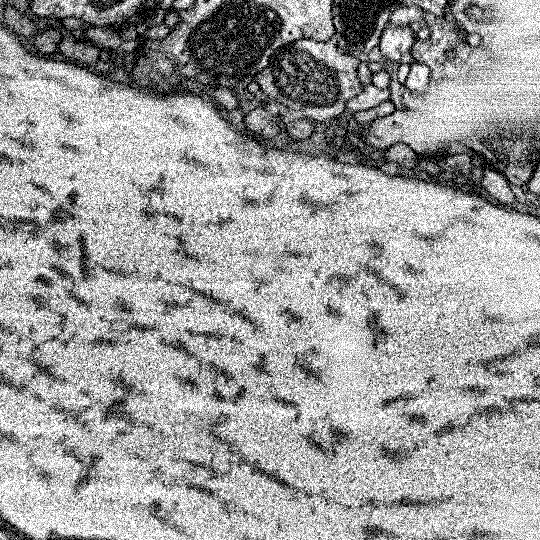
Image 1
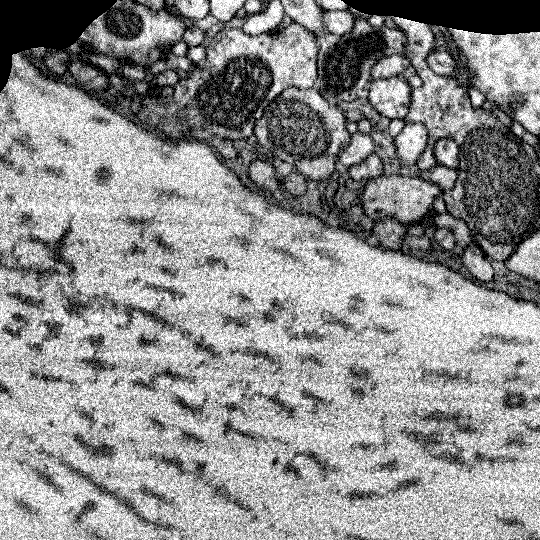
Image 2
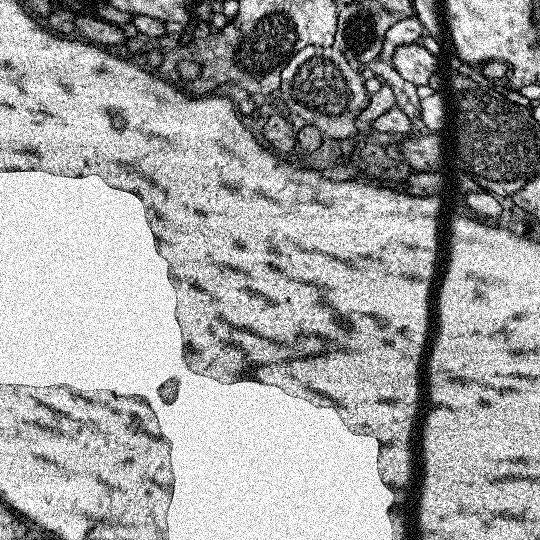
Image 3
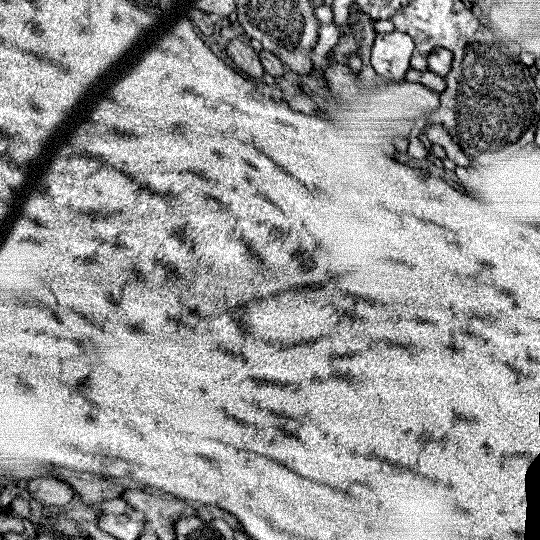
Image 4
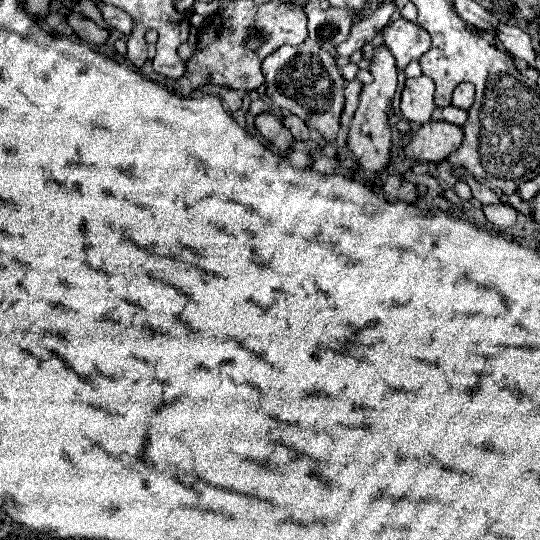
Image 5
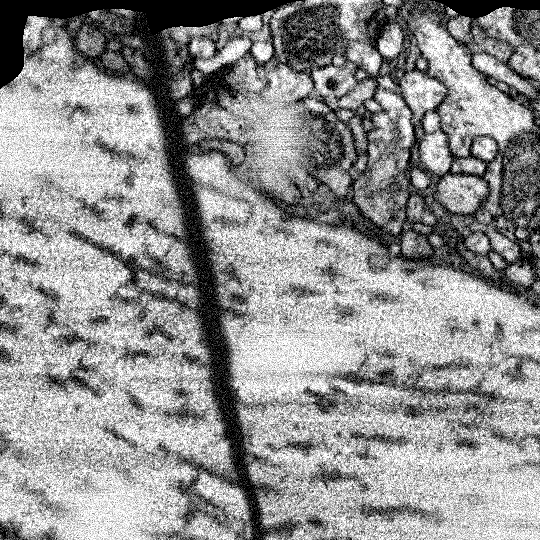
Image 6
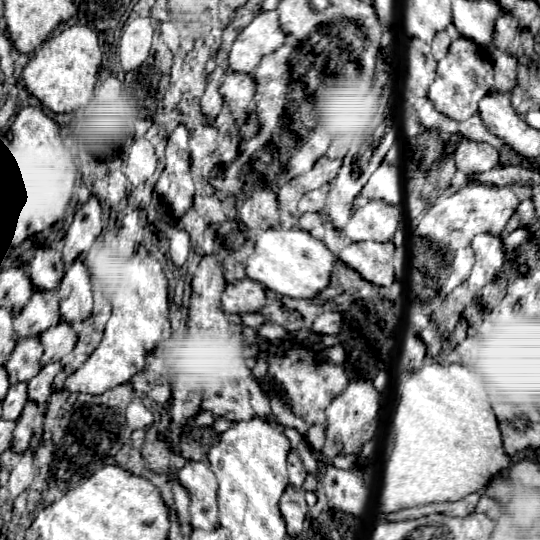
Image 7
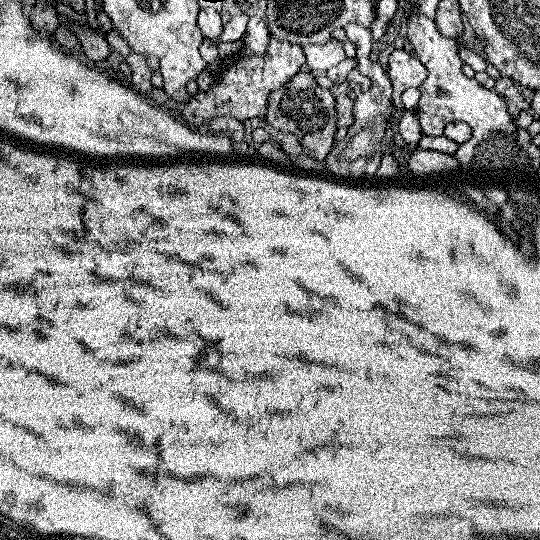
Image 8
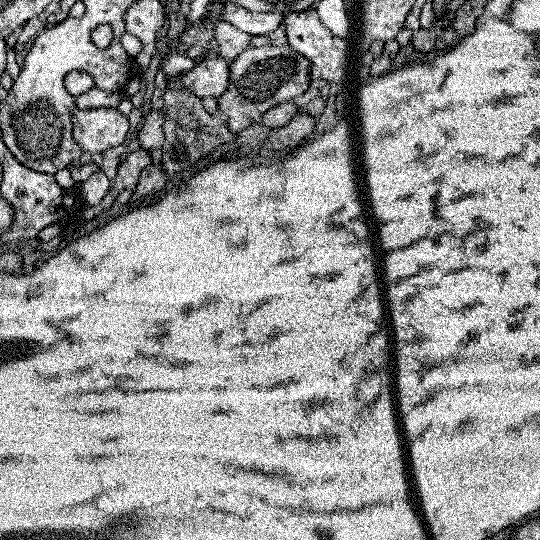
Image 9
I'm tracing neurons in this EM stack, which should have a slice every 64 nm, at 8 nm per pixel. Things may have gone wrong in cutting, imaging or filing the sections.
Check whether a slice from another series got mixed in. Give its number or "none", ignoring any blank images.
7

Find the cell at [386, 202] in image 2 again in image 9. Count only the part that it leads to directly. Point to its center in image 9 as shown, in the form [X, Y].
[104, 130]

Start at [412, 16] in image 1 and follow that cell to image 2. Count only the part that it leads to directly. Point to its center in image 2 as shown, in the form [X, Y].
[393, 65]

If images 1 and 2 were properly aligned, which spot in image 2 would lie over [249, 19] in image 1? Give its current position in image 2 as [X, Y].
[246, 72]

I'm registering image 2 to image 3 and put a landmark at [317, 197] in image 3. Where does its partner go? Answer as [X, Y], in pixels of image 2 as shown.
[308, 243]

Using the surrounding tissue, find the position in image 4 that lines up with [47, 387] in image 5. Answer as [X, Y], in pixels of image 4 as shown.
[5, 308]

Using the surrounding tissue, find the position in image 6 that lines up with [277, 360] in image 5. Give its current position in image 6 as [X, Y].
[280, 412]

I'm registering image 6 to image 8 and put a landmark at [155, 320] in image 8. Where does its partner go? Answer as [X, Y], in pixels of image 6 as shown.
[200, 374]

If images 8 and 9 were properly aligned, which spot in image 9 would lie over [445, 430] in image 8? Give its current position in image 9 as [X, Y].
[98, 433]

